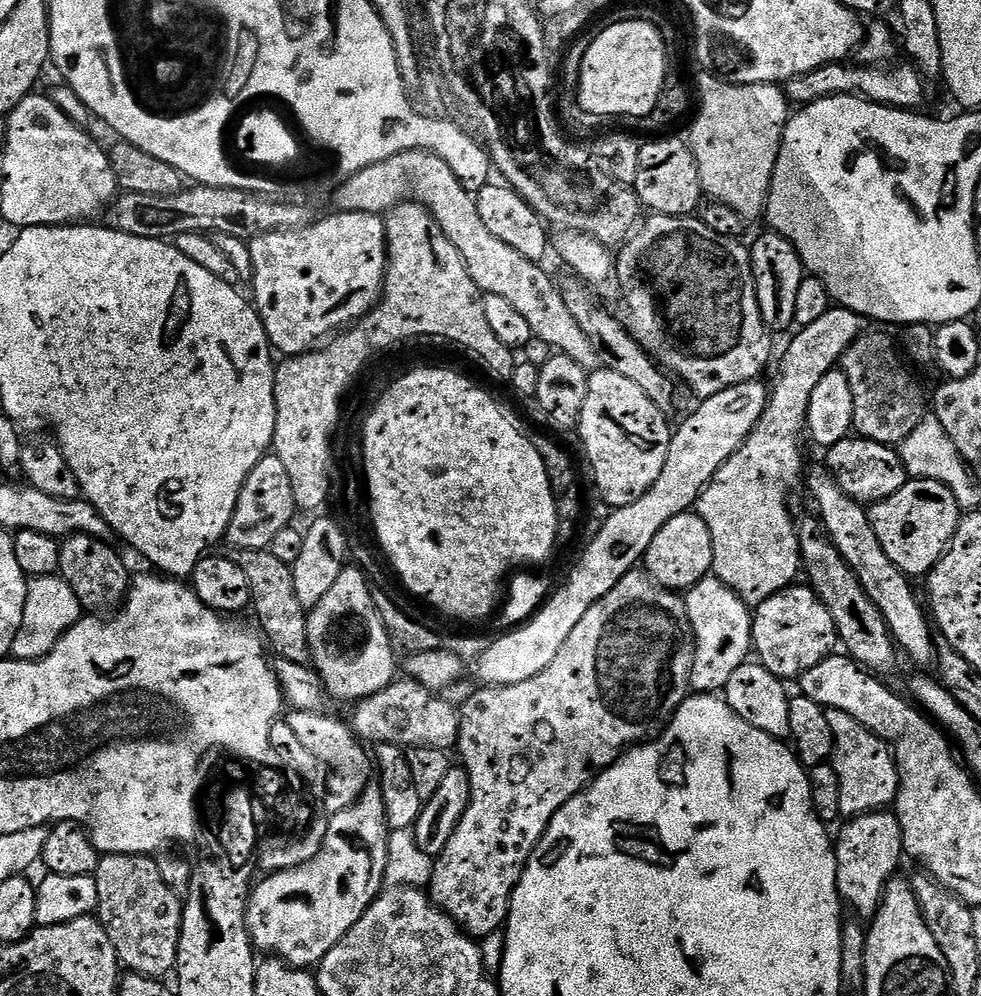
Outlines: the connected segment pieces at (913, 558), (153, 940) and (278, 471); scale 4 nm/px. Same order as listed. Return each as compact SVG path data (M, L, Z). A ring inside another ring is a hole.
M909 479L898 494L890 494L882 502L868 508L868 517L874 526L874 534L878 534L878 542L882 542L882 550L886 550L886 558L898 566L909 578L927 577L928 573L944 553L948 551L950 542L960 525L962 509L958 498L940 480Z
M104 854L94 875L98 886L98 919L121 965L138 976L164 978L167 972L175 973L184 905L162 878L159 863L151 855Z
M274 454L263 456L250 470L246 482L242 486L242 494L238 494L238 506L234 506L234 518L230 518L227 543L237 548L271 549L274 538L282 534L292 523L292 518L298 512L294 502L294 489L290 482L290 474L286 465Z

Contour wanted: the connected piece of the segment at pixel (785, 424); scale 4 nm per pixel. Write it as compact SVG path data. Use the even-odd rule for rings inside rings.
M833 306L826 310L826 314L822 314L822 318L810 322L810 326L799 329L795 334L796 337L788 344L788 349L784 352L784 357L780 360L780 377L773 383L770 388L768 405L762 414L762 418L758 418L758 422L754 426L754 430L746 438L746 442L742 442L742 446L735 452L728 461L719 468L714 474L714 478L700 491L700 497L697 498L694 510L702 518L702 522L706 522L706 526L710 530L710 542L714 542L714 558L712 559L711 575L718 577L723 584L730 586L738 594L738 598L742 598L742 602L749 606L755 606L766 602L766 598L774 598L781 592L783 588L793 587L797 583L796 575L799 577L802 572L800 562L800 543L796 537L797 521L792 520L792 512L788 509L788 495L791 494L792 488L801 487L802 477L806 472L806 463L804 464L804 440L806 444L806 433L808 430L808 407L810 406L810 394L814 394L818 382L822 382L822 378L828 372L833 371L843 361L846 350L850 350L850 346L863 336L866 331L865 317L859 316L854 310Z

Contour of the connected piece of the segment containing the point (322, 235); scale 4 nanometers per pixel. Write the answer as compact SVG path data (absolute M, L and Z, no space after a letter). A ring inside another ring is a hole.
M337 211L335 215L325 220L317 219L304 228L267 232L248 241L250 258L254 258L250 296L269 342L281 357L301 356L303 352L313 351L318 342L363 320L380 298L384 271L388 269L383 219L375 212Z

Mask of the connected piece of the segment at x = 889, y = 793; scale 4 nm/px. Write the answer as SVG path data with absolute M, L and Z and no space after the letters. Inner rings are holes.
M827 709L826 722L830 722L836 743L830 763L838 774L838 786L842 786L841 817L865 816L867 812L879 812L895 805L900 775L889 745L842 710Z

